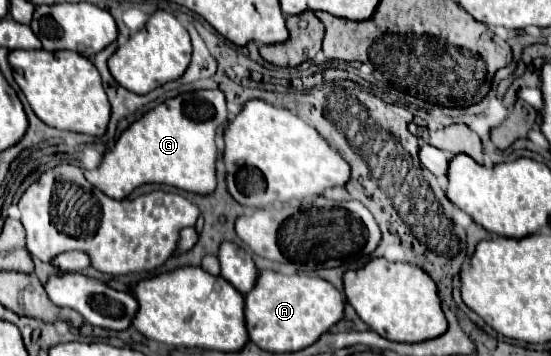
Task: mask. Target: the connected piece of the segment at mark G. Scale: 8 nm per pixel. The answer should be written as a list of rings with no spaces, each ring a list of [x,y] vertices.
[[[219,89],[181,93],[137,119],[115,143],[95,171],[85,171],[91,185],[111,199],[125,199],[145,183],[165,183],[195,195],[211,195],[217,187],[217,131],[227,123],[225,93]]]

